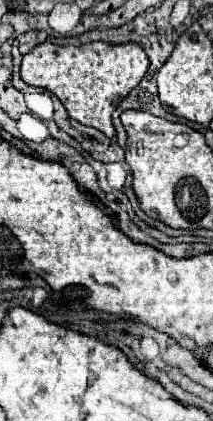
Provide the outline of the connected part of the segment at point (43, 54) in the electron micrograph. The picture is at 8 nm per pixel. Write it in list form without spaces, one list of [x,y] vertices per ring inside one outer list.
[[[41,43],[33,47],[21,63],[21,79],[27,85],[47,89],[59,97],[59,101],[69,111],[69,117],[79,121],[81,125],[95,127],[107,137],[115,137],[115,129],[111,123],[111,113],[115,105],[129,95],[133,87],[147,73],[149,59],[141,45],[137,43],[87,43],[87,45],[67,45],[59,47],[53,43]]]

